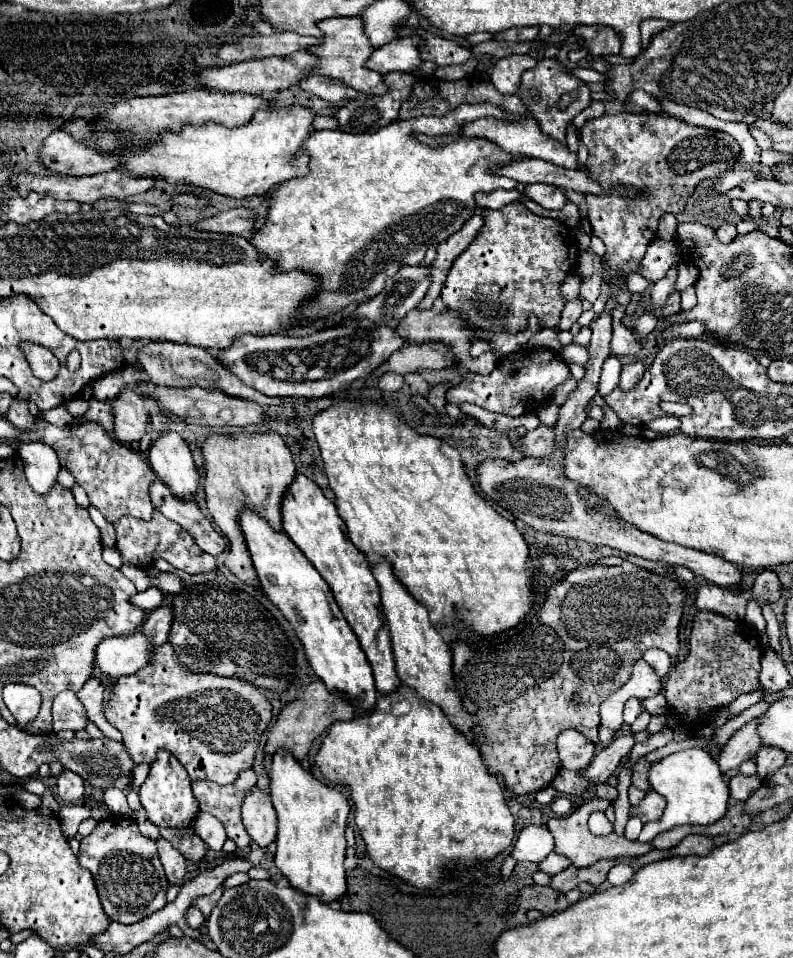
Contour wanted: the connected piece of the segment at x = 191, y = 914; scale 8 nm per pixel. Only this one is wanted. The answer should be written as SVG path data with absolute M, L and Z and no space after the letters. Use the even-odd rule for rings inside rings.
M190 907L188 913L186 913L186 923L188 923L192 929L200 929L200 927L204 925L204 915L202 915L198 909Z

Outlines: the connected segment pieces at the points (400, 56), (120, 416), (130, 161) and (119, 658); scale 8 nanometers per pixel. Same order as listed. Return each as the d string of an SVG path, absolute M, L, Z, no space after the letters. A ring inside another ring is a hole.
M412 33L408 37L398 37L388 45L376 49L368 59L368 67L378 73L390 73L390 71L416 73L424 63L420 59L420 49L418 49L422 41L424 39L418 33Z
M126 387L112 401L112 417L114 417L112 435L120 443L134 443L144 437L148 411L144 409L142 397L132 387Z
M292 105L258 109L250 123L234 129L214 123L202 127L186 125L180 135L166 133L152 149L124 157L122 169L138 177L162 177L170 183L198 185L236 199L266 195L276 185L302 177L310 169L310 159L302 145L312 133L314 117L312 109Z
M142 631L126 637L110 637L96 647L94 667L98 667L112 681L132 675L148 663L148 639Z

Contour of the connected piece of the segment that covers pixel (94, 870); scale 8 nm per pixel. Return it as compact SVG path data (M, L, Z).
M110 815L100 821L96 829L80 841L78 861L92 873L102 907L112 921L130 925L166 905L170 883L158 859L156 843L150 837L140 835L138 825L132 819Z

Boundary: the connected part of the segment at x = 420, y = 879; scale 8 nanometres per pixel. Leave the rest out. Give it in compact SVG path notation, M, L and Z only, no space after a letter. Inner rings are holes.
M400 685L394 693L390 695L384 695L380 697L380 701L376 703L374 711L368 711L366 715L358 715L356 719L352 721L336 721L336 725L332 725L326 733L326 737L322 739L322 745L320 745L320 751L316 755L316 765L320 767L320 771L334 783L342 783L350 789L350 797L354 801L354 821L356 821L356 827L358 827L358 833L362 835L366 847L368 847L368 853L372 857L372 861L382 867L384 871L390 871L394 873L396 877L412 883L414 887L418 889L426 889L426 887L432 887L436 885L436 881L440 879L440 873L442 873L442 867L450 865L452 859L462 859L466 865L472 865L474 859L492 859L496 857L498 853L506 851L510 845L512 845L512 837L514 837L514 819L512 819L512 813L506 805L506 799L504 799L504 789L498 785L498 779L494 775L490 775L488 767L484 765L484 759L478 751L478 747L468 741L446 717L446 713L418 697L418 693L414 693L414 689L410 689L408 685Z

